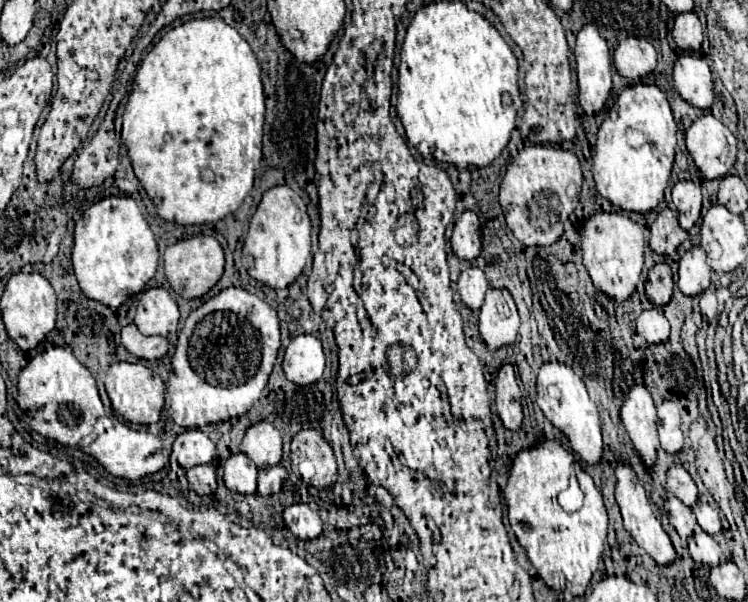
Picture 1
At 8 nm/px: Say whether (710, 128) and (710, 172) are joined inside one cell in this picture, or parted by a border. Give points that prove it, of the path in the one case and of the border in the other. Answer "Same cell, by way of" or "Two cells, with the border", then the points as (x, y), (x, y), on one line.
Same cell, by way of (710, 150)

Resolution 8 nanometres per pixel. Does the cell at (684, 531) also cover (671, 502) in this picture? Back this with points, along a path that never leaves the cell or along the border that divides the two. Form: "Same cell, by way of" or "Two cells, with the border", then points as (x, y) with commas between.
Same cell, by way of (680, 517)

